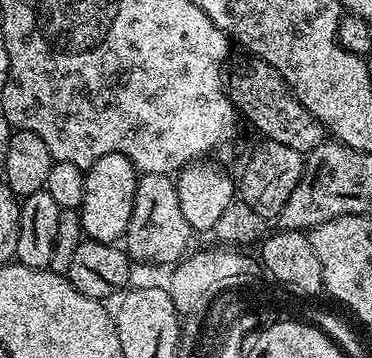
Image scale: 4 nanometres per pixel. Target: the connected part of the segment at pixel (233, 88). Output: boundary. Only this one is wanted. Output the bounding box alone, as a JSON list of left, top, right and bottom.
[227,57,327,152]

